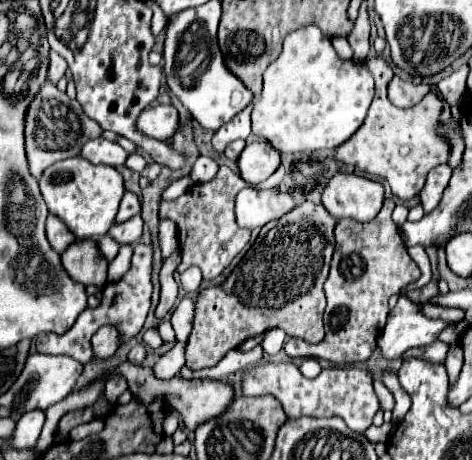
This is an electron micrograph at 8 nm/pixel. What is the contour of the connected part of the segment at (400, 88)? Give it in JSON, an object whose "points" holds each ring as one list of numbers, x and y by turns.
{"points":[[393,77,387,91,389,91,389,99,391,99,393,105,397,105,397,107,413,107,429,93,429,87,409,83,409,81,403,81,399,77]]}

